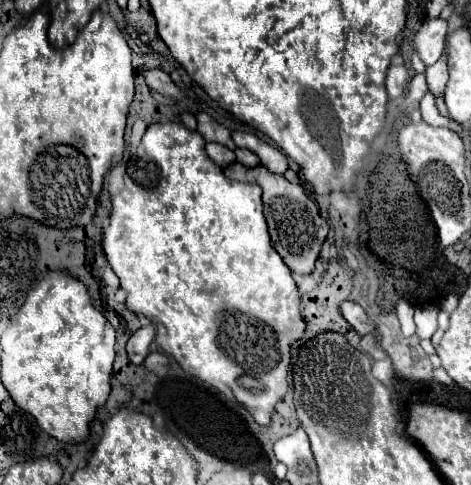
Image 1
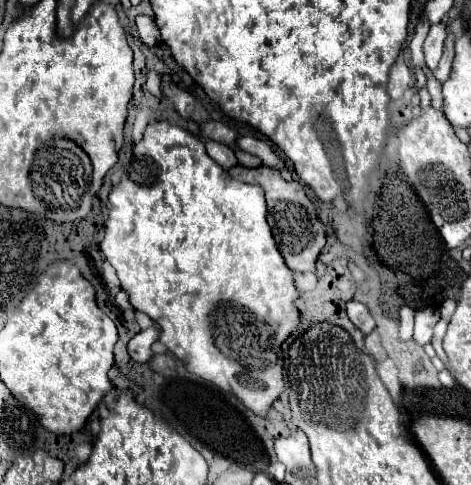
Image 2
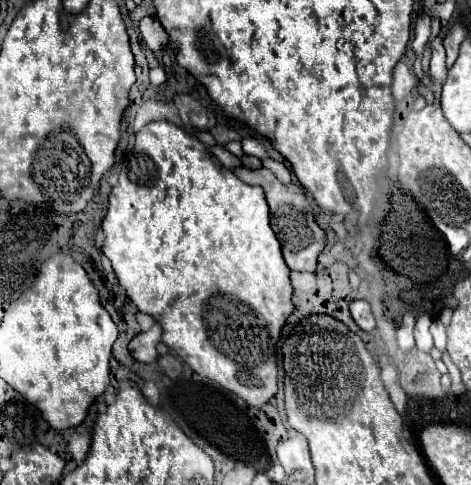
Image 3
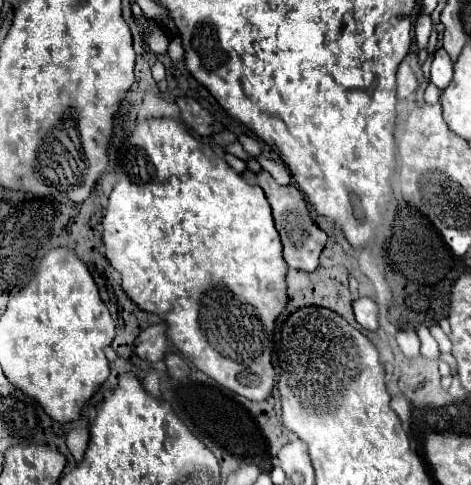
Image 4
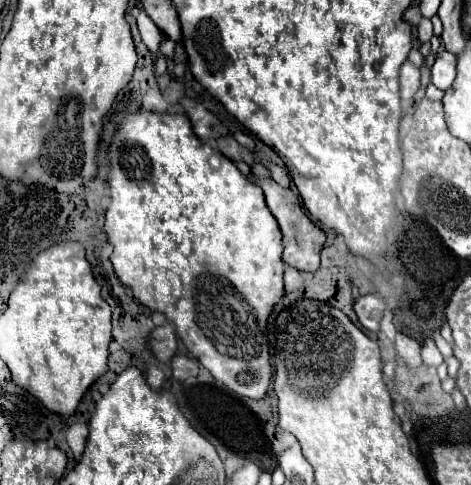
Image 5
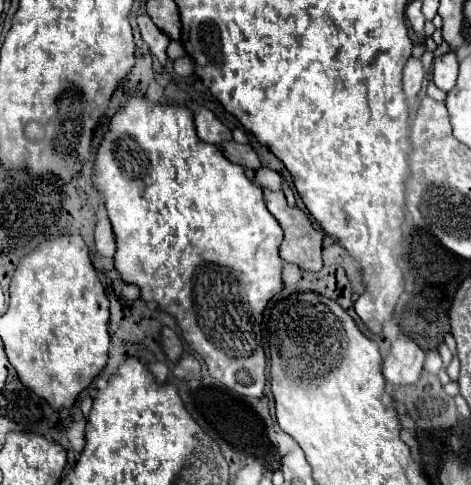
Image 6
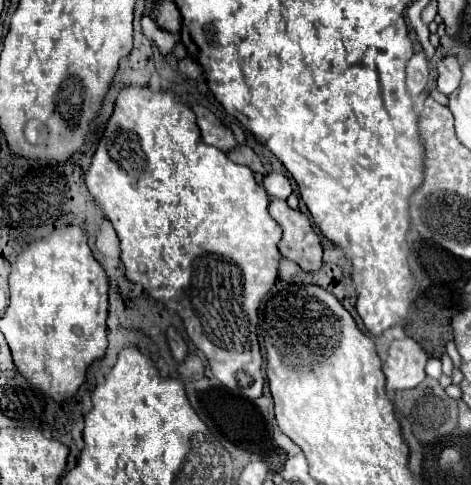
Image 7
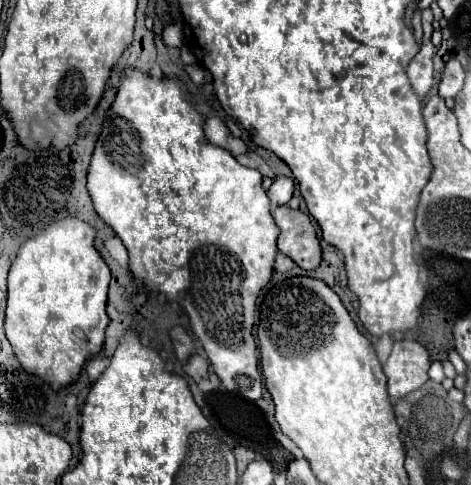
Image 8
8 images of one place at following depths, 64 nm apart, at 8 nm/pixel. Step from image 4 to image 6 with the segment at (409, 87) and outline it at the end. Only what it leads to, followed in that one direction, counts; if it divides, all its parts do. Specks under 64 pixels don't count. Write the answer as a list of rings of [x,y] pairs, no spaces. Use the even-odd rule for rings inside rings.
[[[410,58],[404,66],[404,94],[408,98],[414,98],[418,96],[420,88],[422,88],[422,82],[424,82],[424,66],[420,62],[420,58]]]

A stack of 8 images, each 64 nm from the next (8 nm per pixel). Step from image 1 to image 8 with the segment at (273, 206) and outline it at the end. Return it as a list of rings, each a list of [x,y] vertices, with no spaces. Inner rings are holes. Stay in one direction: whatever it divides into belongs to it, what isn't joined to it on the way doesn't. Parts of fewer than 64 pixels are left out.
[[[280,206],[272,216],[280,228],[278,250],[290,256],[304,270],[318,268],[322,250],[310,218],[300,210],[290,210],[288,206]]]

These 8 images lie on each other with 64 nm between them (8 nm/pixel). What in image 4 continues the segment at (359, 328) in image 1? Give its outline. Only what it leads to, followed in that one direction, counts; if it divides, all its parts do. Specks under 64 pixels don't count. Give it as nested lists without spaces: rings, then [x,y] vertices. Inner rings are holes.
[[[358,298],[354,304],[356,322],[366,330],[378,330],[378,304],[372,298]]]

